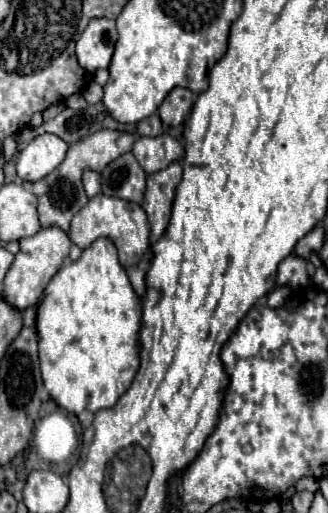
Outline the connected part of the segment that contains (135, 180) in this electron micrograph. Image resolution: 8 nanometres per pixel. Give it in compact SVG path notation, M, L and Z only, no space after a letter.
M124 153L102 171L102 193L126 201L142 203L146 191L146 173L132 153Z

